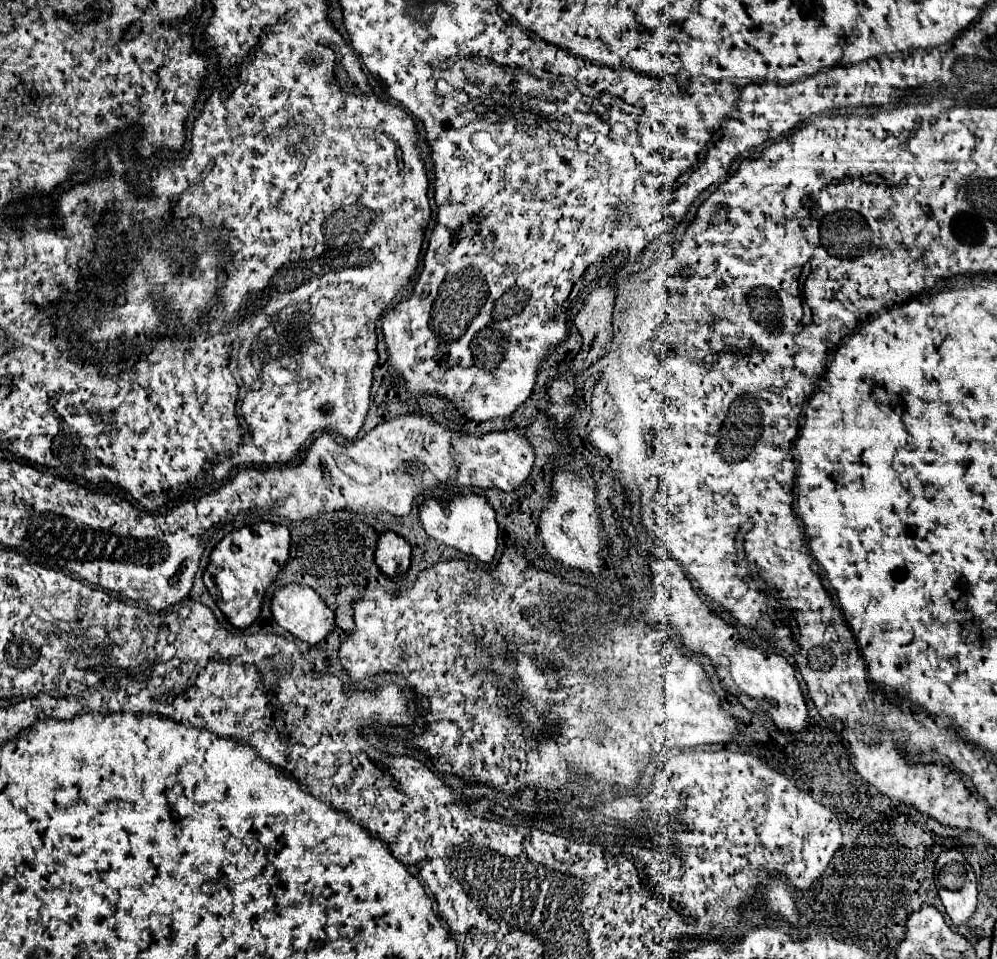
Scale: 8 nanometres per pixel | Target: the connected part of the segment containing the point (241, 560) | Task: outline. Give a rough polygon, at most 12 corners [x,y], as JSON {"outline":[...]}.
{"outline":[[289,529],[227,533],[203,583],[235,627],[259,617],[289,557]]}

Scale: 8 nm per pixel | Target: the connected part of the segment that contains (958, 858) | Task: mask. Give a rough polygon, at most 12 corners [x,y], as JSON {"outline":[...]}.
{"outline":[[961,851],[933,867],[941,903],[955,925],[971,919],[977,881]]}

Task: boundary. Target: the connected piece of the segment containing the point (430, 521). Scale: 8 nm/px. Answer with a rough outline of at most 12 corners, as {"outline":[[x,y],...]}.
{"outline":[[483,495],[425,499],[427,535],[483,563],[497,549],[497,521]]}

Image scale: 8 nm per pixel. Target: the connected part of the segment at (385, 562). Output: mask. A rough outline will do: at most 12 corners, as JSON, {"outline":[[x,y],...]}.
{"outline":[[393,531],[377,541],[385,575],[409,569],[409,543]]}

